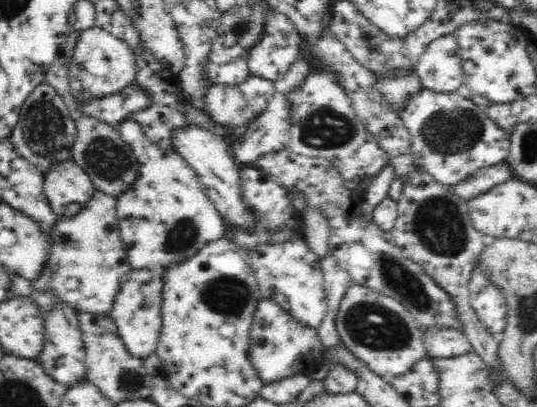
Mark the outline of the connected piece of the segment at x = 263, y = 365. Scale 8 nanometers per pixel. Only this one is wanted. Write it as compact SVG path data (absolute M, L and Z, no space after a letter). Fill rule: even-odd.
M265 299L259 302L254 313L250 342L251 364L255 366L259 378L269 384L299 374L295 368L318 368L323 364L325 354L318 329L309 329L301 323L294 322L273 300Z

